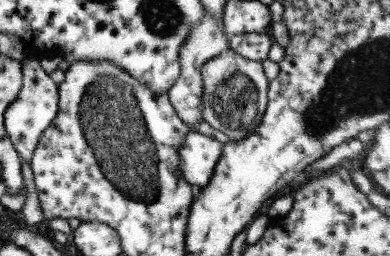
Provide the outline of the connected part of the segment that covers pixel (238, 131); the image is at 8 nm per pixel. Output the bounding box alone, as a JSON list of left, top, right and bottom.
[200,48,268,141]

